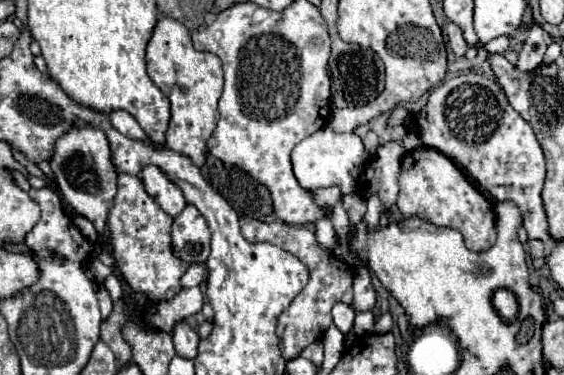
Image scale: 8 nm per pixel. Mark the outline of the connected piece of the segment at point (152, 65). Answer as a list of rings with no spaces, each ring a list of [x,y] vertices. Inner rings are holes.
[[[162,17],[158,19],[146,47],[146,63],[150,79],[170,99],[172,119],[166,133],[166,147],[182,155],[190,155],[190,159],[200,167],[206,155],[206,141],[218,125],[218,99],[224,87],[220,59],[212,53],[196,51],[190,41],[190,31],[176,19]]]

